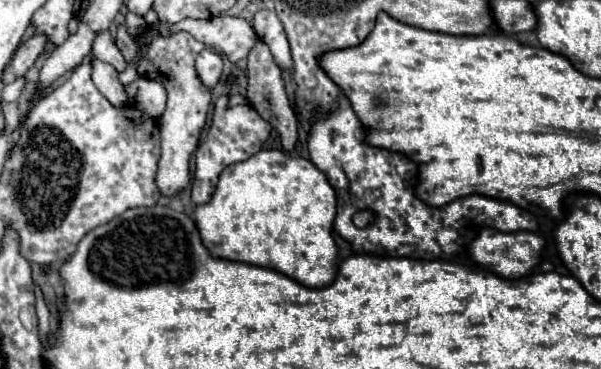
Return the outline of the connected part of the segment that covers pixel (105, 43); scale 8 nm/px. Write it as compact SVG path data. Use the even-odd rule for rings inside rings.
M100 32L100 36L96 36L94 46L92 46L92 56L96 56L98 60L102 60L106 64L112 64L116 68L116 72L126 70L126 60L124 60L122 52L116 48L110 32Z

